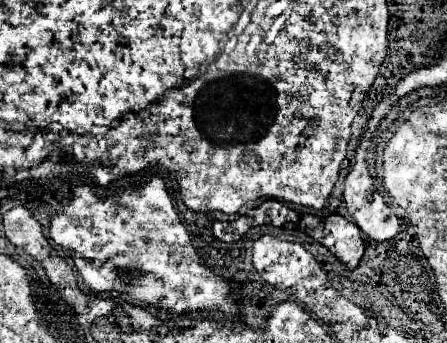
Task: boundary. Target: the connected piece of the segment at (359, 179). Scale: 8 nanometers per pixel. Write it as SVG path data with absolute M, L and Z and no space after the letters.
M368 140L360 144L360 148L356 150L356 162L350 170L350 174L346 176L346 186L344 186L344 202L346 202L346 208L350 212L350 216L354 218L354 222L360 226L360 230L370 236L372 240L378 240L378 242L386 242L386 240L392 240L398 232L400 232L400 220L396 218L396 214L392 212L392 208L384 202L384 198L380 196L376 184L374 184L374 178L368 170L368 156L364 158L364 150L366 150L366 144L370 144Z

